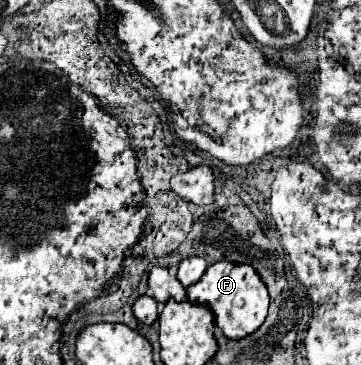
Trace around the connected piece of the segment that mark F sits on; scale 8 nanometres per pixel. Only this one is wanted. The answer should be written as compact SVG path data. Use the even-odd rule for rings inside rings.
M189 256L189 258L181 260L177 278L187 288L187 298L189 300L209 306L209 310L215 316L215 326L231 340L239 340L239 338L245 338L245 336L253 334L263 324L263 320L267 316L267 308L269 308L267 286L261 280L261 276L249 264L215 262L213 266L207 268L207 262L203 258ZM191 284L195 284L195 286L191 286Z

